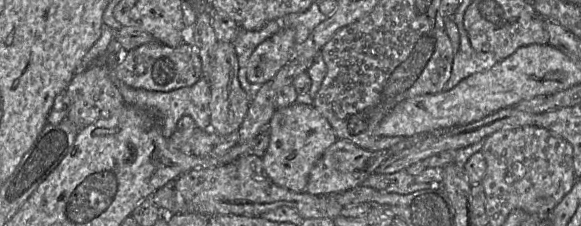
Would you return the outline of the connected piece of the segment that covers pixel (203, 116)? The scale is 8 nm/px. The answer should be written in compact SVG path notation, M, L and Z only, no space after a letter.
M113 65L109 67L111 79L127 105L138 107L149 112L158 120L161 134L169 139L177 129L178 121L185 115L192 117L196 126L202 130L210 129L211 89L209 81L201 77L193 86L183 87L170 92L147 91L134 89L116 78Z

